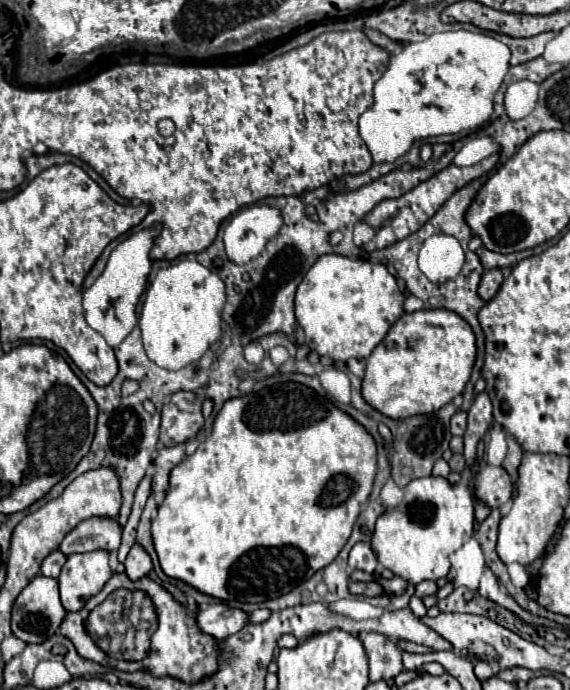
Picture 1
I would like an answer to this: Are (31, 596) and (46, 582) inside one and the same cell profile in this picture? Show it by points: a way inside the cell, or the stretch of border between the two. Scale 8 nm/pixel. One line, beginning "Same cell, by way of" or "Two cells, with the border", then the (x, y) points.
Same cell, by way of (38, 591)

